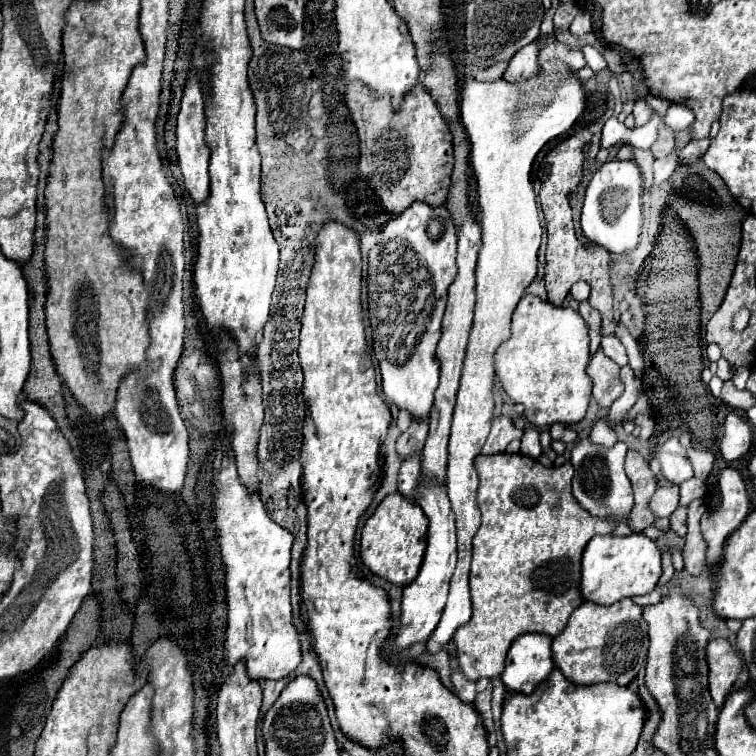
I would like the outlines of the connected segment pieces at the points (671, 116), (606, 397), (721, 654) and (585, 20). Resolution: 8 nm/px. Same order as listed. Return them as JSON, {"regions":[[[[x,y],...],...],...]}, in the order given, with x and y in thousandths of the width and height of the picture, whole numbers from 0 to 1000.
{"regions":[[[[889,138],[881,148],[881,156],[878,156],[878,164],[881,169],[886,169],[889,175],[899,175],[899,172],[907,172],[913,164],[918,161],[918,151],[913,143],[902,140],[902,138]]],[[[791,463],[778,481],[778,497],[786,505],[783,513],[783,524],[791,529],[791,534],[796,540],[807,540],[810,532],[817,526],[817,521],[823,521],[823,505],[817,500],[820,484],[815,479],[810,479],[799,463]]],[[[960,844],[939,847],[934,854],[937,862],[937,905],[947,937],[955,937],[960,921],[968,915],[968,907],[981,886],[981,870]]],[[[767,16],[762,24],[759,24],[759,29],[757,29],[757,34],[754,34],[754,42],[759,45],[759,48],[775,48],[778,42],[783,42],[783,34],[780,34],[780,19],[778,16]]]]}

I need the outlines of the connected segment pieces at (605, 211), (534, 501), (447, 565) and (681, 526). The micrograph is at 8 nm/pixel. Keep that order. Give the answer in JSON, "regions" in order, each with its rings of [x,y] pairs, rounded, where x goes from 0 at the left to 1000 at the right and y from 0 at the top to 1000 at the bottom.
{"regions":[[[[799,214],[788,230],[783,233],[778,249],[775,249],[775,262],[772,262],[772,275],[770,275],[770,307],[772,312],[804,331],[810,339],[823,339],[833,331],[841,328],[847,302],[849,302],[849,230],[841,220],[841,214]]],[[[651,601],[630,603],[627,619],[635,632],[632,672],[638,677],[638,693],[624,714],[624,751],[622,751],[622,786],[624,786],[624,817],[598,849],[603,852],[606,884],[622,899],[661,894],[667,886],[675,852],[698,836],[738,841],[754,812],[770,799],[765,791],[767,735],[775,717],[788,706],[807,706],[807,690],[780,685],[754,653],[757,616],[754,611],[741,619],[722,619],[712,608],[690,601]]],[[[569,648],[558,664],[553,664],[561,680],[569,688],[566,709],[563,709],[563,730],[556,749],[556,757],[545,772],[540,772],[532,783],[532,807],[529,807],[529,828],[519,844],[524,860],[537,860],[550,849],[561,849],[574,836],[585,807],[590,802],[593,770],[598,765],[603,749],[603,701],[601,701],[601,680],[595,680],[595,661],[590,659],[590,648]]],[[[897,669],[897,672],[892,675],[892,680],[886,683],[886,696],[889,696],[892,704],[899,706],[899,709],[907,706],[907,677],[910,677],[907,669]]]]}

